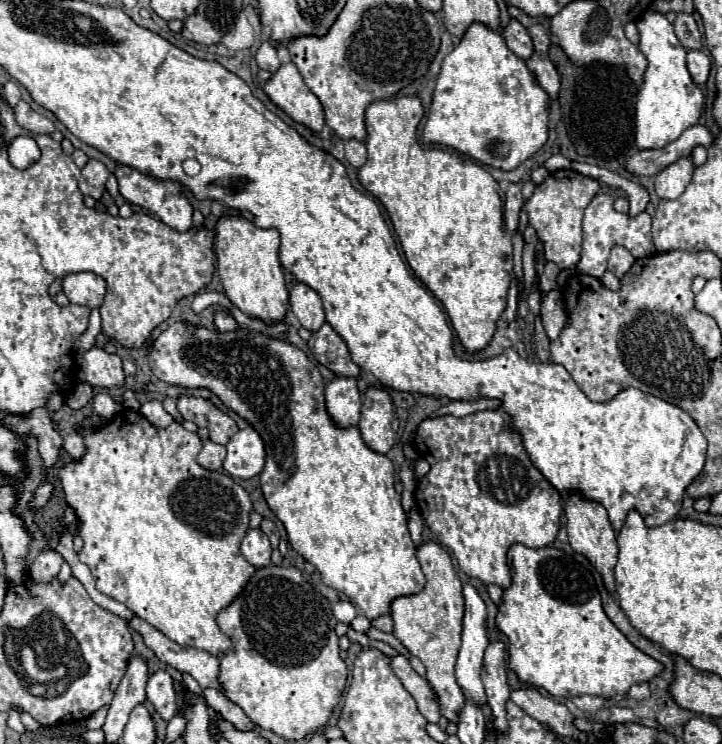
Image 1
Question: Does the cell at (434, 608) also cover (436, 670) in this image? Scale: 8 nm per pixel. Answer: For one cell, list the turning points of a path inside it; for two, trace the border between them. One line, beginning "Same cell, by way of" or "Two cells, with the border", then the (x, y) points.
Same cell, by way of (429, 617), (447, 648)

